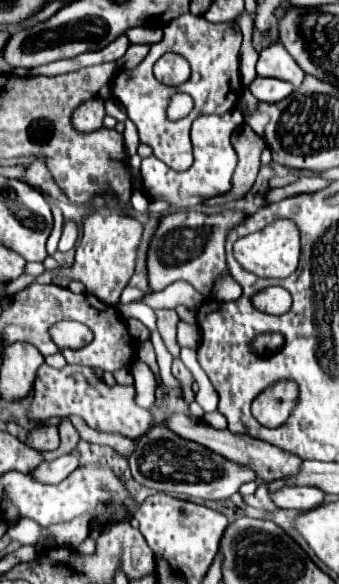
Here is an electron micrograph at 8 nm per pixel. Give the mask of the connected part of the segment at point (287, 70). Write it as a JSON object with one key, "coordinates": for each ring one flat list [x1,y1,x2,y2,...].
{"coordinates":[[274,43,260,53,256,71,260,77,274,77,300,87,304,81,304,71,296,65,296,61,282,49,282,45]]}

